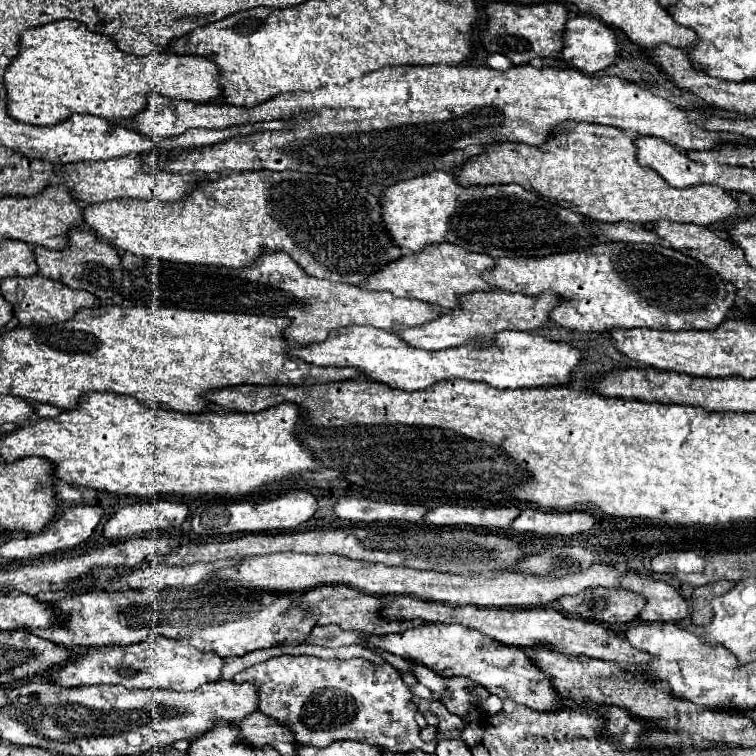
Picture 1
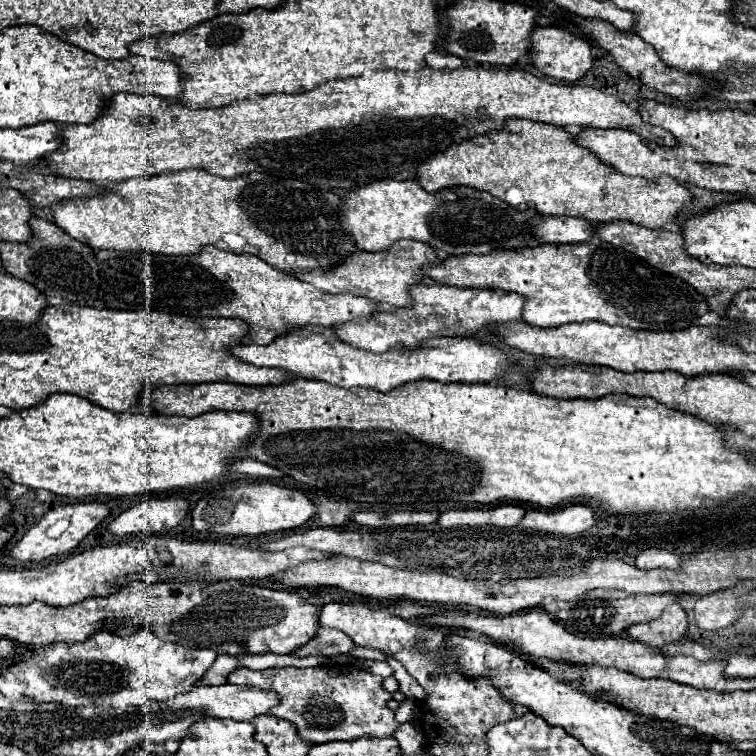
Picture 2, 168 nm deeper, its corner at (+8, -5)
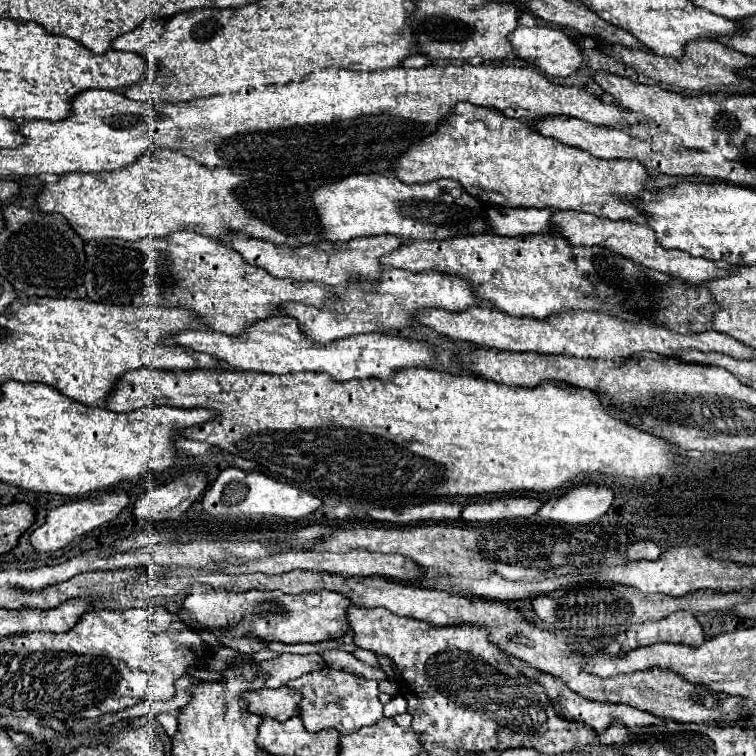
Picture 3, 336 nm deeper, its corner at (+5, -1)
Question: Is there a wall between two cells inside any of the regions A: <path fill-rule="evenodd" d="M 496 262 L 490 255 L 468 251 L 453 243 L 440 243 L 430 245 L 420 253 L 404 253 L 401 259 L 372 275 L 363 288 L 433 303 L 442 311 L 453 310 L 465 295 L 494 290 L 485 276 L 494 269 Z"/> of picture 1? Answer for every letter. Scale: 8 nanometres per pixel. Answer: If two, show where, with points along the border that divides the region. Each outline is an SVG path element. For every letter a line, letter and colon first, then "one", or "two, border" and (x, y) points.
A: one

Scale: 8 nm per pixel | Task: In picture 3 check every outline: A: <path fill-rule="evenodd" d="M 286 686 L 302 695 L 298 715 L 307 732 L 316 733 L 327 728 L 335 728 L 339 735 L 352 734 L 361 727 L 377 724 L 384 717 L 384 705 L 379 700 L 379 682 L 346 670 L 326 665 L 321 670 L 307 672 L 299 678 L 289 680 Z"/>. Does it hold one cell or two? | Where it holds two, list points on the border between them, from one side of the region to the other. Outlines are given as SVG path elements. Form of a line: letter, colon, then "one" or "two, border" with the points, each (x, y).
A: one

